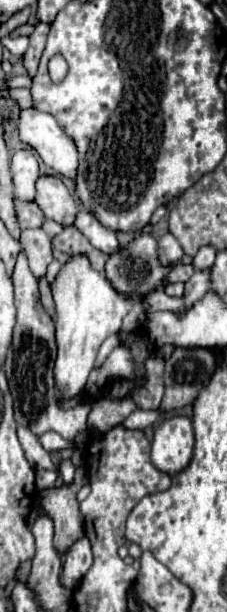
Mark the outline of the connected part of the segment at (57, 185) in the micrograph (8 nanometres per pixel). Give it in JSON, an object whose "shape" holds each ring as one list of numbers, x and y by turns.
{"shape":[[42,175,36,181,36,199,34,203,42,209,46,219,52,219,60,225,72,225,78,205,60,177]]}

